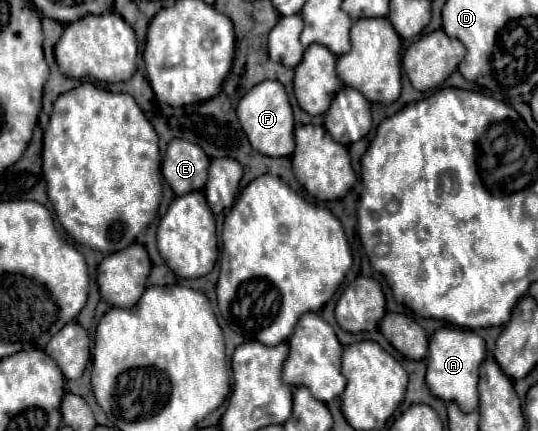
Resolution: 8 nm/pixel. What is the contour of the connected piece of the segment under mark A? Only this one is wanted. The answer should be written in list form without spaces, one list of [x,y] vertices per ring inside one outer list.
[[[459,327],[437,329],[429,341],[429,359],[427,359],[427,377],[425,377],[431,395],[445,403],[457,403],[457,407],[463,413],[477,411],[479,367],[485,357],[487,357],[485,341],[475,331],[459,329]]]

